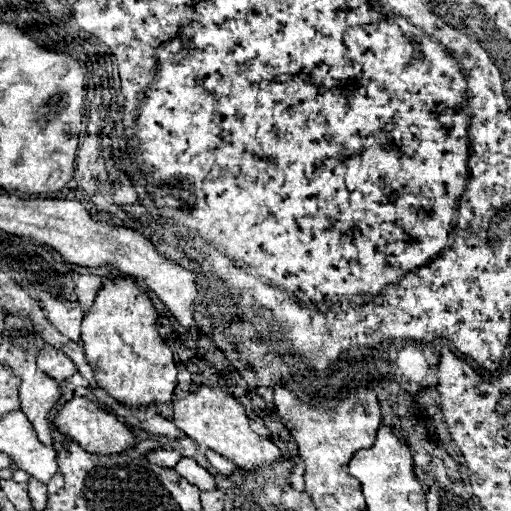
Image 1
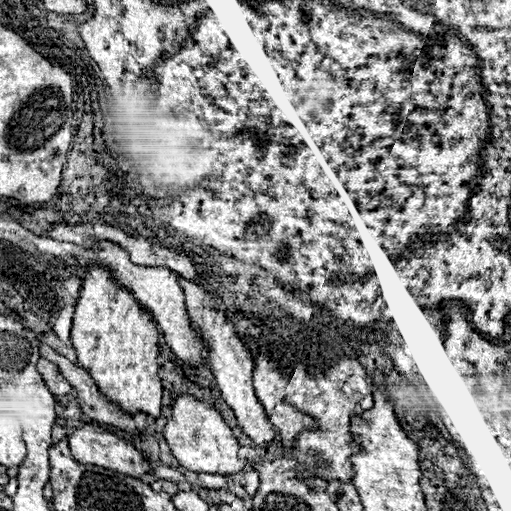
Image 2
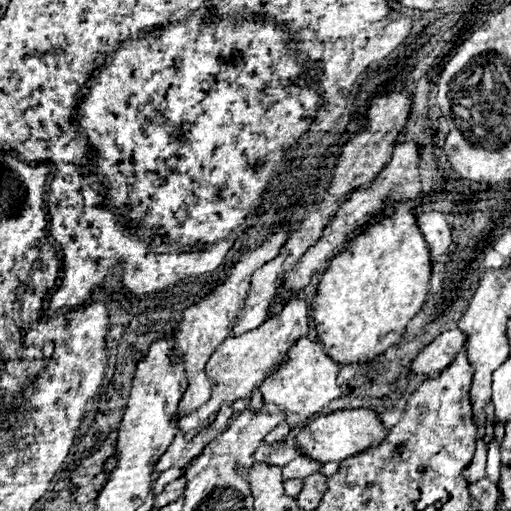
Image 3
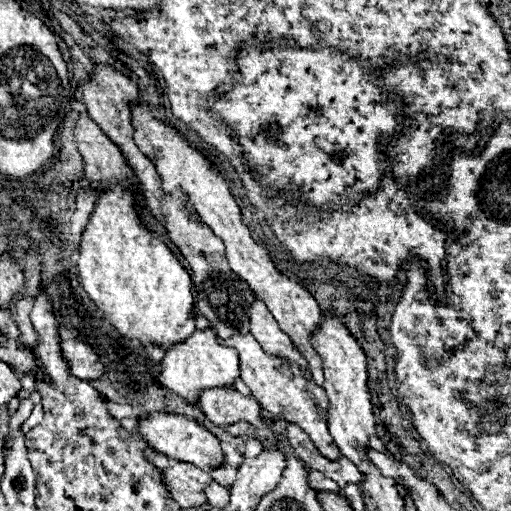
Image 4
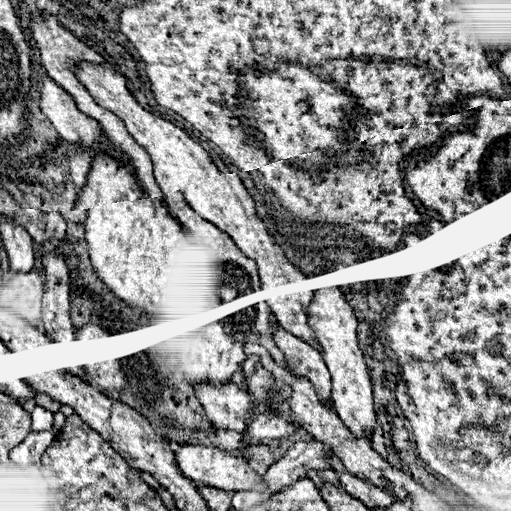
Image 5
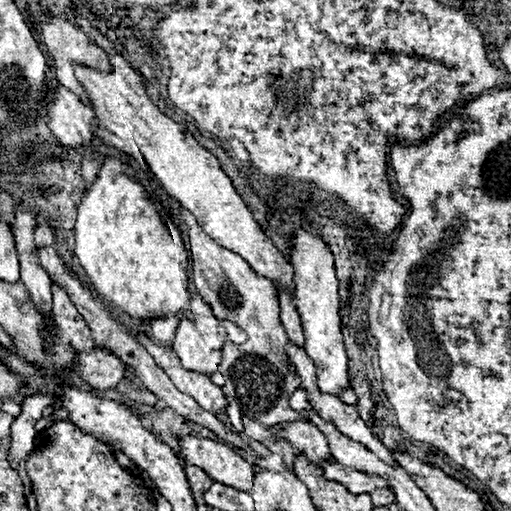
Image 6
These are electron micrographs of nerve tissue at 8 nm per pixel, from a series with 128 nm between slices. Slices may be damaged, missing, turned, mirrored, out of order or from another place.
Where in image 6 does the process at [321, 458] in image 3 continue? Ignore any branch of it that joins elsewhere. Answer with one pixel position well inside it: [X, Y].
[223, 464]

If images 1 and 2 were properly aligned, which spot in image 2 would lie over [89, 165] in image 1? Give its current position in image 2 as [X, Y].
[76, 178]

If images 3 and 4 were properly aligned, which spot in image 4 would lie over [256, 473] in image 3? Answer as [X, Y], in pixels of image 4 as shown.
[254, 476]

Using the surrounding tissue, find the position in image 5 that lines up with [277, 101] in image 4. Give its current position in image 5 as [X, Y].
[267, 99]

